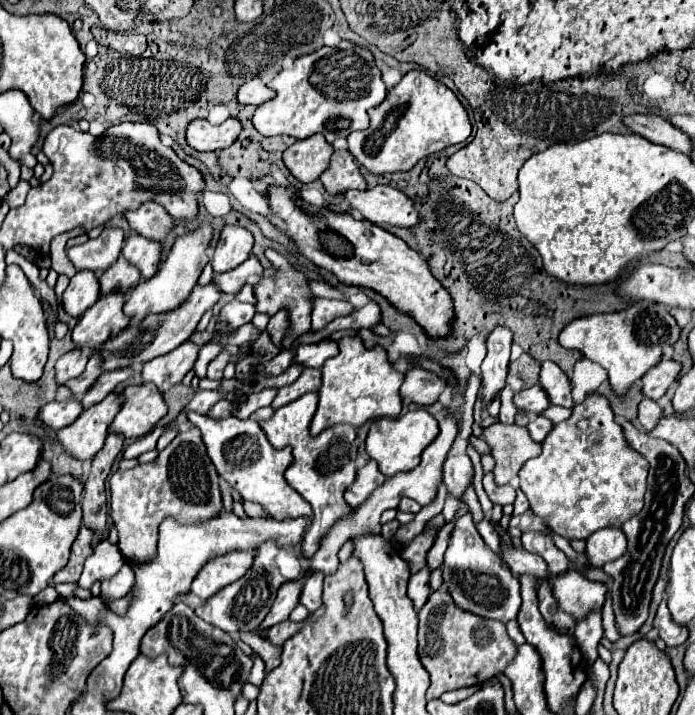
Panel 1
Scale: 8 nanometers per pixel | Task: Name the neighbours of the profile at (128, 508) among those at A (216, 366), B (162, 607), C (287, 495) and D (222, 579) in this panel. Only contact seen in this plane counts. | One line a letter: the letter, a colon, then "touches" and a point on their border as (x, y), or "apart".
A: apart
B: touches (177, 521)
C: touches (206, 450)
D: apart

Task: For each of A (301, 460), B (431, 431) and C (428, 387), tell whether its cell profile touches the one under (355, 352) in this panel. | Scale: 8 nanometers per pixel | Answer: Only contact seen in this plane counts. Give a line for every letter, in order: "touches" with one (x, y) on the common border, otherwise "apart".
A: touches (328, 427)
B: touches (386, 417)
C: touches (400, 387)

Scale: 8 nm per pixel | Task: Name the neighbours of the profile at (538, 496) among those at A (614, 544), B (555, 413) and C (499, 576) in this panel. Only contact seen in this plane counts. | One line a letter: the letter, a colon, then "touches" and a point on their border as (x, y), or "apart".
A: touches (603, 528)
B: touches (565, 418)
C: apart

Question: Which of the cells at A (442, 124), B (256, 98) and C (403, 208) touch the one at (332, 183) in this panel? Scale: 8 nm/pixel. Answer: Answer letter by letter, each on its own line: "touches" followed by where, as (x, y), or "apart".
A: touches (354, 158)
B: apart
C: touches (353, 188)

